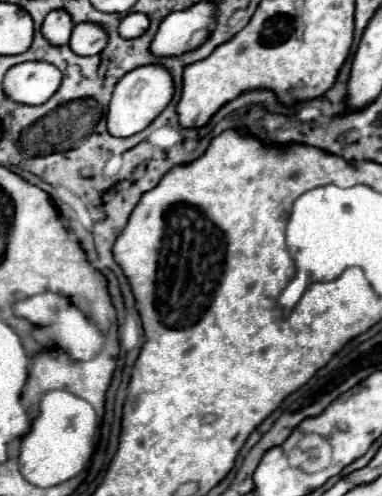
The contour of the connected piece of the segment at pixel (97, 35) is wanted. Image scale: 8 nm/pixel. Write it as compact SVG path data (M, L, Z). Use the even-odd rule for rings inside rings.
M79 23L73 27L69 49L77 55L97 55L107 45L107 33L95 23Z

